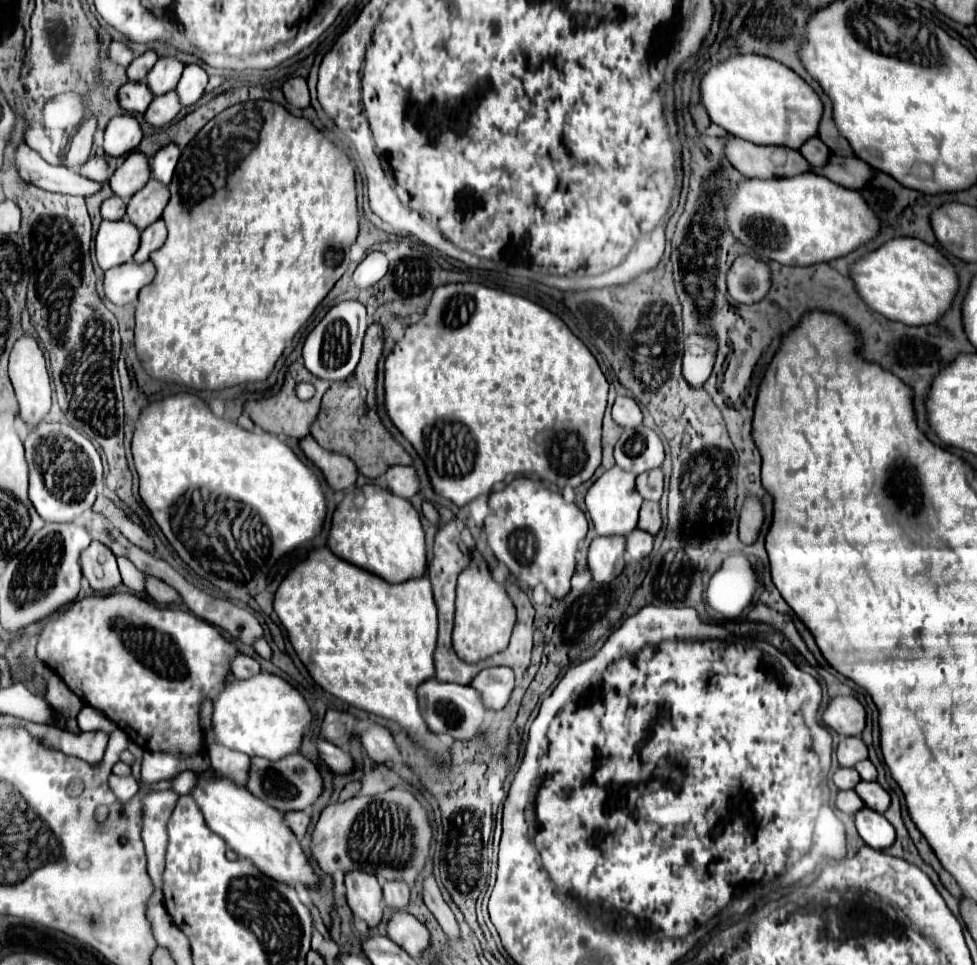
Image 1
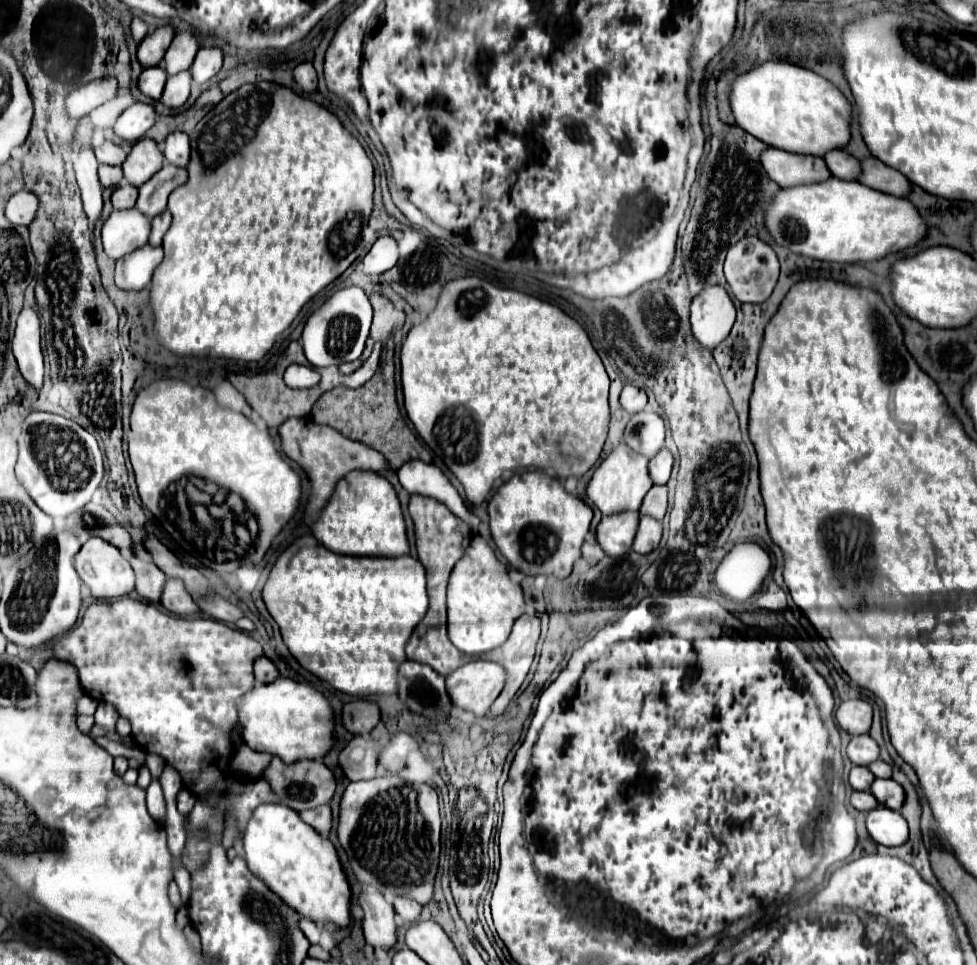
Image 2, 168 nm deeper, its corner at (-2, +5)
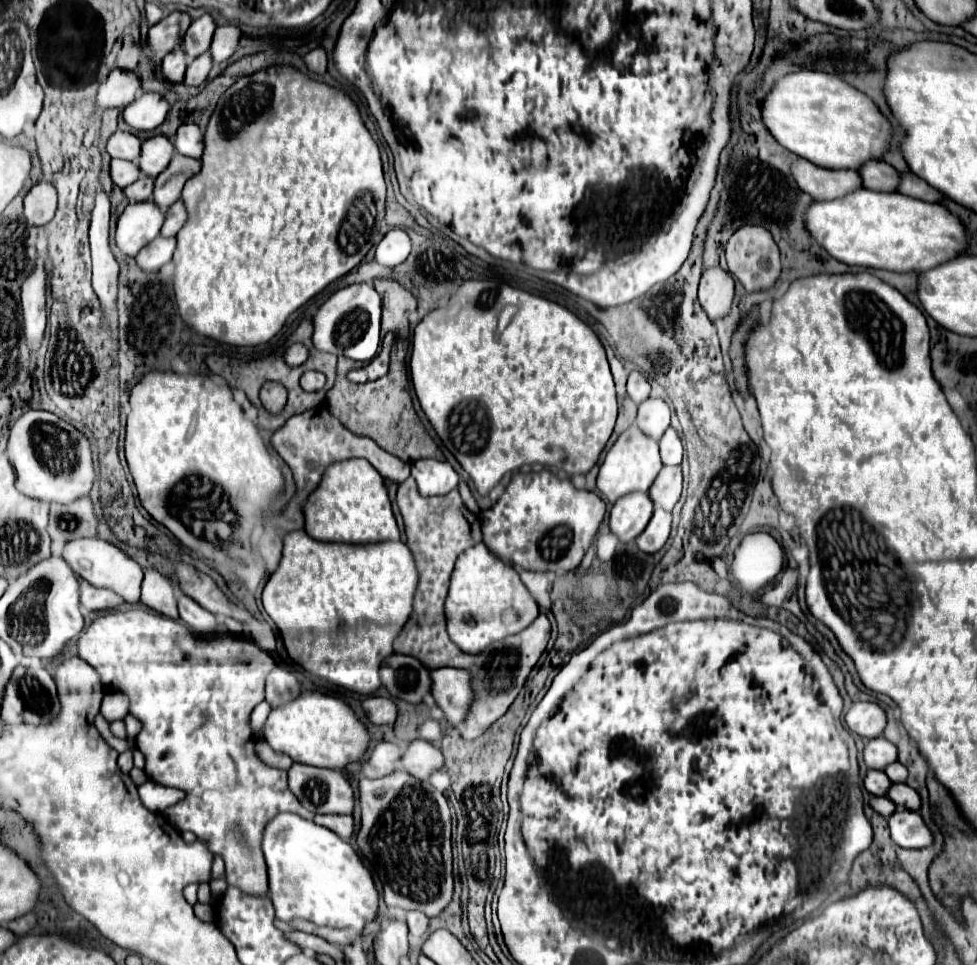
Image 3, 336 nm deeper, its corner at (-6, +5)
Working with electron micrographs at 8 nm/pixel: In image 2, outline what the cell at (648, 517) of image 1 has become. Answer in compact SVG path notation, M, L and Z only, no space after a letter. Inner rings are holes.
M653 486L643 498L641 514L663 520L665 512L667 512L667 486Z

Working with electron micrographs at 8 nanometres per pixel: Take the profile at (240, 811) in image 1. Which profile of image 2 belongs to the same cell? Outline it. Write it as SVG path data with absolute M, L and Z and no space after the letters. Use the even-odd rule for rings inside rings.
M261 804L243 834L243 852L251 872L261 878L287 906L291 906L299 916L313 920L319 926L335 924L337 928L347 928L351 924L351 886L347 874L341 866L339 854L329 838L323 838L309 824L305 824L295 810L283 804Z

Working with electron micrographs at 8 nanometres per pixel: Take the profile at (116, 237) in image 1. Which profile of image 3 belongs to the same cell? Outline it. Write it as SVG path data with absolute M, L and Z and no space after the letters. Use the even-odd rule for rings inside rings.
M131 202L117 220L115 242L127 256L135 256L143 246L159 236L163 212L151 202Z

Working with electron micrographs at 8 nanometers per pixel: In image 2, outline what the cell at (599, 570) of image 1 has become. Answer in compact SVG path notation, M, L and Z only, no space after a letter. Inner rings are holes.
M625 510L619 514L603 516L597 526L597 542L605 550L607 556L623 556L629 552L633 538L637 534L639 526L639 512L637 510Z

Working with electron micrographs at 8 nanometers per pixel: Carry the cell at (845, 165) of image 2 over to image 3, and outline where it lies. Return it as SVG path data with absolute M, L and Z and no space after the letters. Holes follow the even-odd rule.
M881 160L863 162L859 168L859 176L863 180L863 186L869 190L895 192L899 184L899 172Z

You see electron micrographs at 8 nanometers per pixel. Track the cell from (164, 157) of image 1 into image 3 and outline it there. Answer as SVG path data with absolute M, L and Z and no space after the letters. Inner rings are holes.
M183 124L179 126L173 146L179 154L189 158L201 158L203 154L203 132L197 124Z

